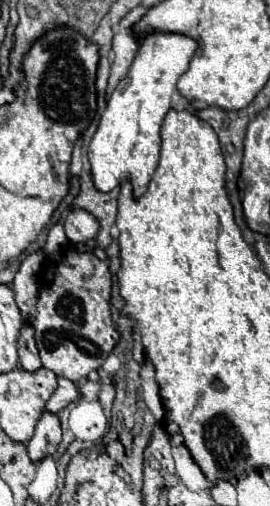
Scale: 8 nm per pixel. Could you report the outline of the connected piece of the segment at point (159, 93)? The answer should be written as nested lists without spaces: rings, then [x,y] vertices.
[[[145,36],[127,76],[111,94],[111,100],[99,120],[99,128],[89,144],[93,186],[99,192],[109,194],[113,188],[129,182],[133,188],[133,200],[139,200],[145,194],[159,164],[159,132],[163,118],[169,112],[177,80],[187,72],[195,50],[197,44],[193,44],[193,40],[185,40],[185,36]]]

